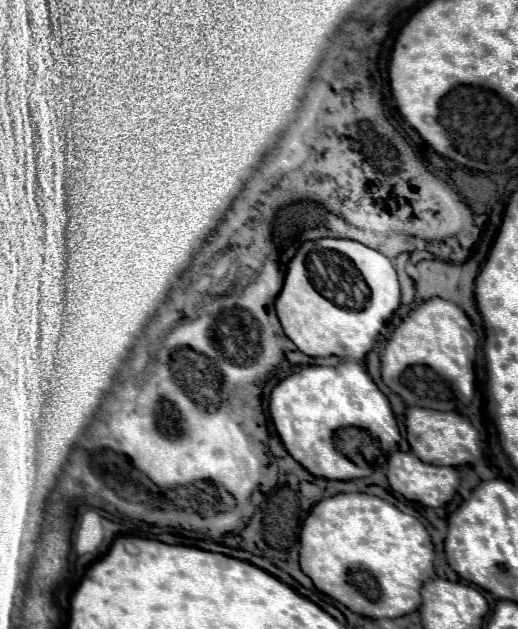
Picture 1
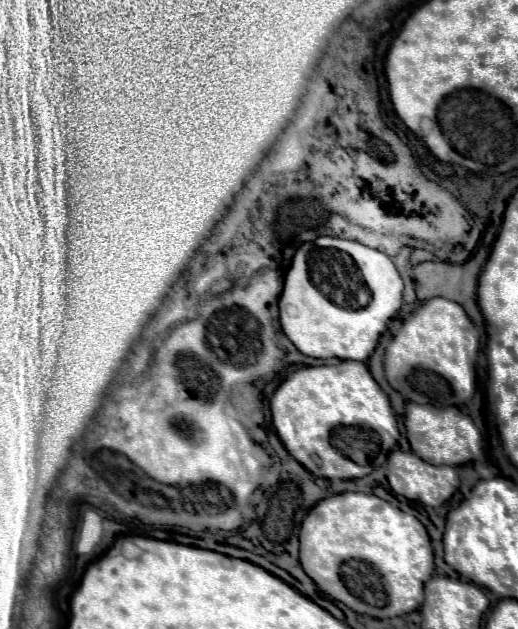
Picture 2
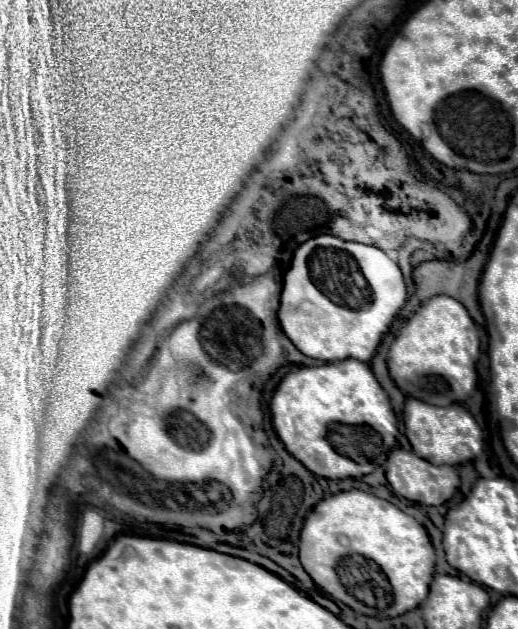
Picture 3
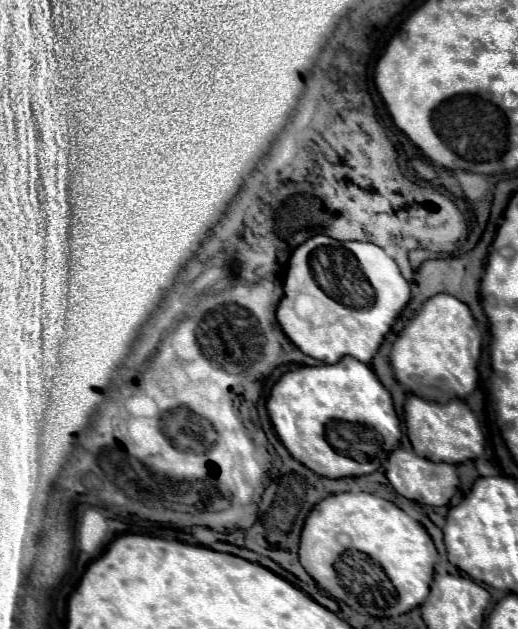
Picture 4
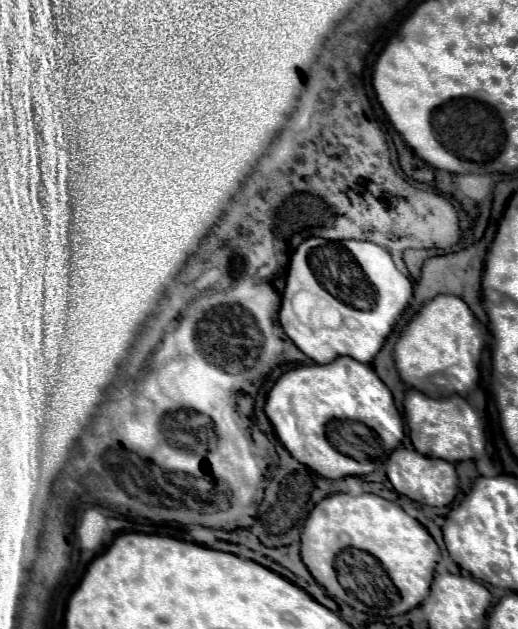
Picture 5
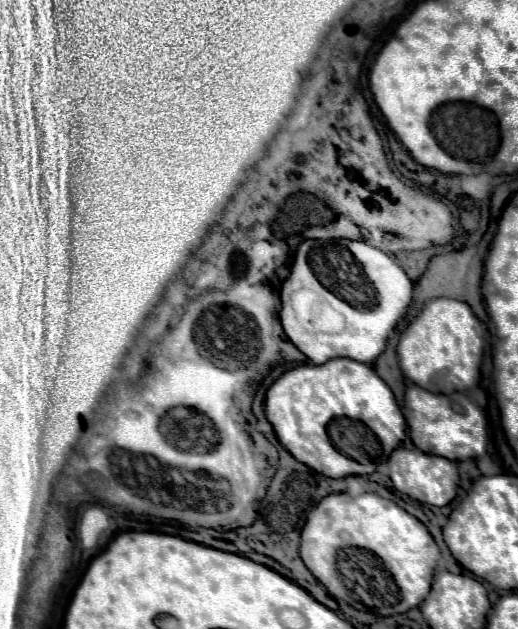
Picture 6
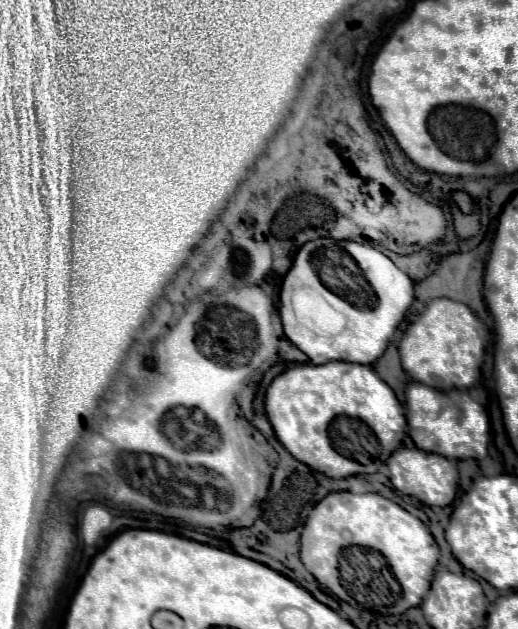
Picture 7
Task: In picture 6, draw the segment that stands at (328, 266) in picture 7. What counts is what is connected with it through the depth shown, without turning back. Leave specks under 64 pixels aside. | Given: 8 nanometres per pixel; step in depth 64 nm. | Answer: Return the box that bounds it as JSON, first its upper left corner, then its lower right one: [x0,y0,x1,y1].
[280,240,412,364]

